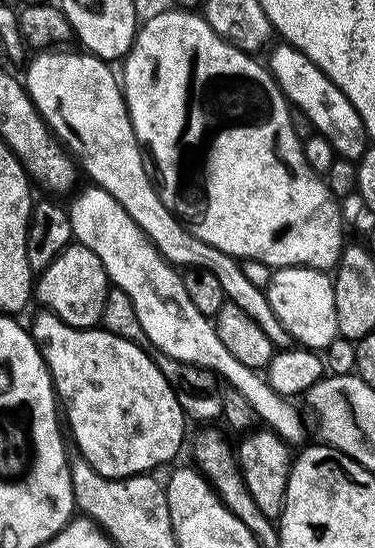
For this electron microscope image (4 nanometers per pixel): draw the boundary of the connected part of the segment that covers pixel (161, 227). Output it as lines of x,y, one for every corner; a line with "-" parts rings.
71,48
38,51
34,55
35,59
31,58
26,63
25,85
27,95
39,109
39,114
47,122
52,134
75,159
78,169
82,173
84,170
95,181
92,183
108,190
123,205
125,212
133,216
135,223
145,231
147,239
156,246
165,261
176,268
194,268
217,276
230,305
241,308
245,316
257,320
274,346
290,347
293,339
281,324
277,312
273,312
266,290
257,288
257,284
245,277
240,259
193,237
159,199
159,191
155,189
147,172
145,151
133,132
127,102
123,98
123,88
116,71
114,74
111,71
114,69
96,54
86,53
79,48
67,49

